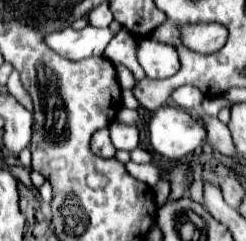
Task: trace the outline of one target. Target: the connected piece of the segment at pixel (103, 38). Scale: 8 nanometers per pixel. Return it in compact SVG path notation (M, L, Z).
M89 24L83 30L65 28L63 32L47 36L45 42L63 58L85 60L91 56L103 56L103 50L113 36L111 28L95 28Z

